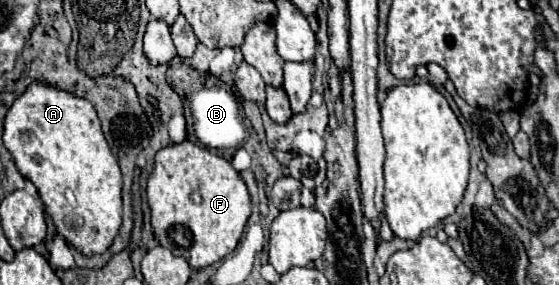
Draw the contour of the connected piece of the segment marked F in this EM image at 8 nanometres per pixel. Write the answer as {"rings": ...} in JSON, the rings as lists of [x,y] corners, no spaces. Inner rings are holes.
{"rings":[[[189,139],[157,151],[147,181],[147,201],[159,243],[185,257],[193,269],[207,267],[229,255],[237,247],[251,215],[247,185],[233,165]]]}

